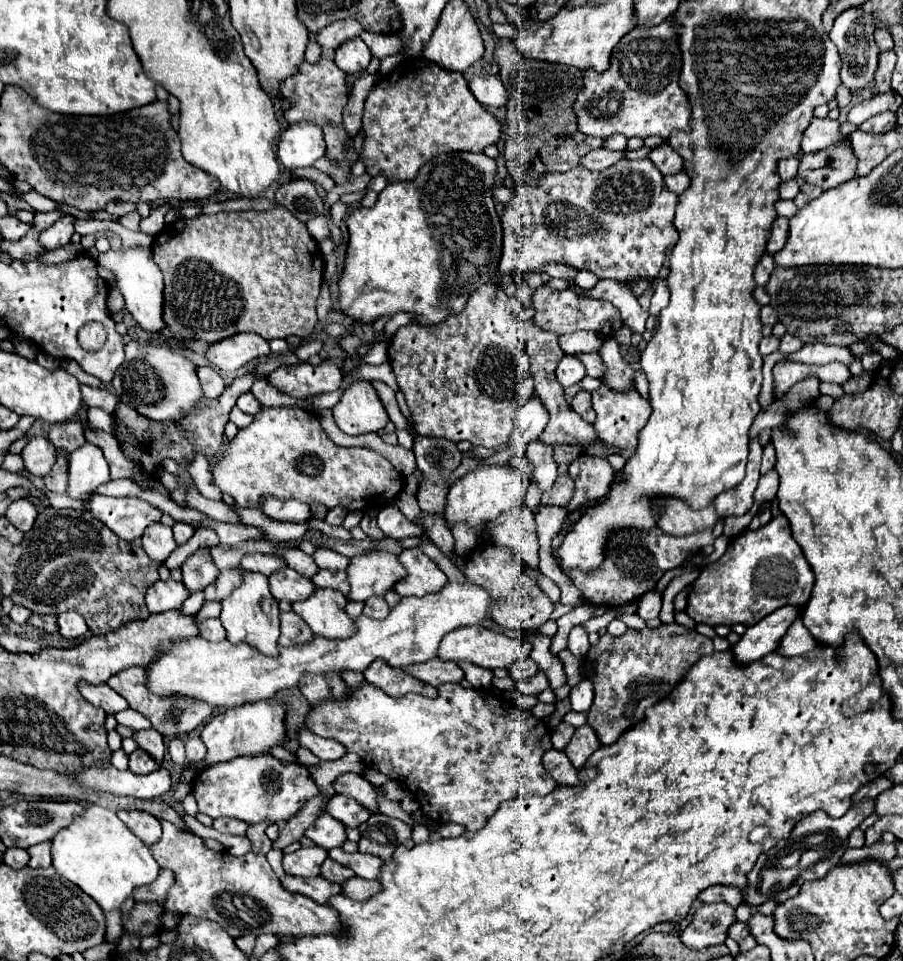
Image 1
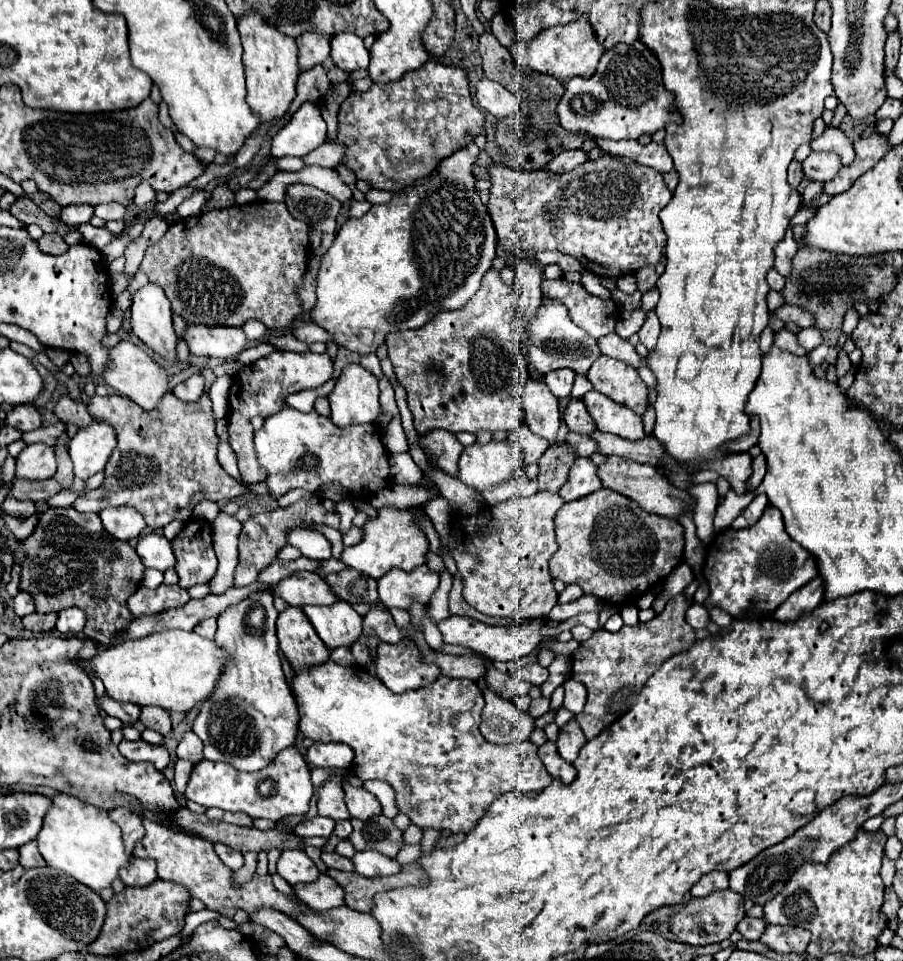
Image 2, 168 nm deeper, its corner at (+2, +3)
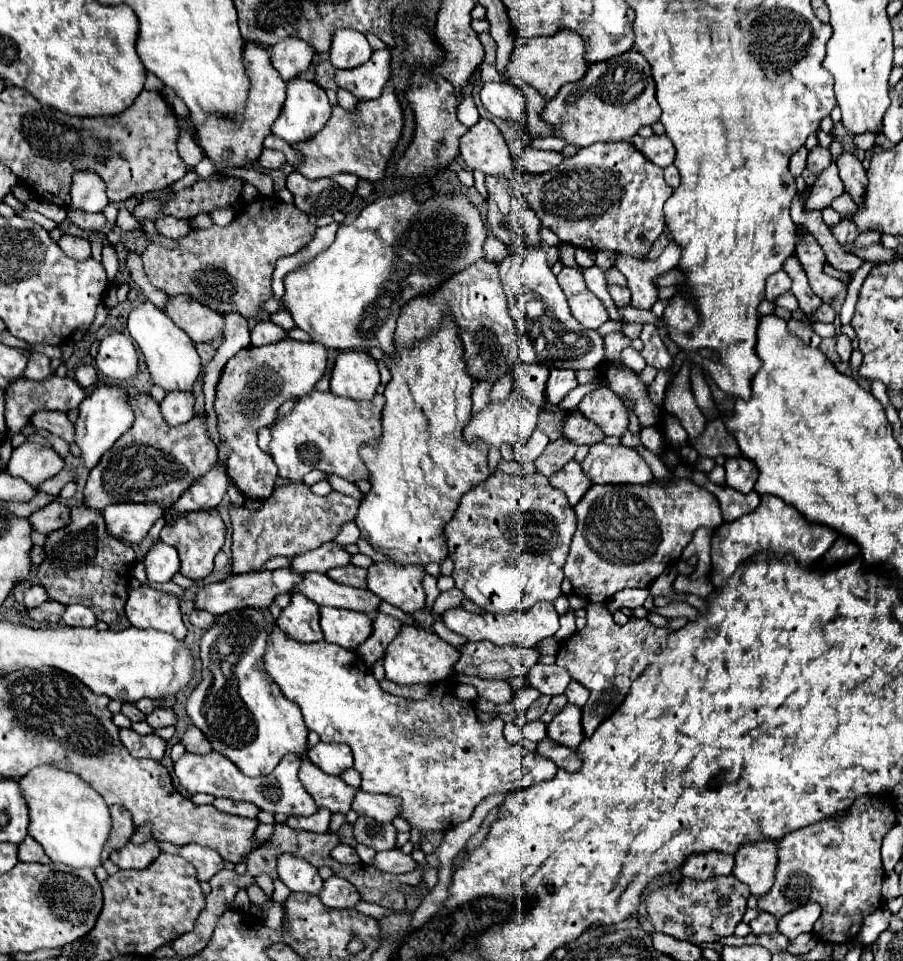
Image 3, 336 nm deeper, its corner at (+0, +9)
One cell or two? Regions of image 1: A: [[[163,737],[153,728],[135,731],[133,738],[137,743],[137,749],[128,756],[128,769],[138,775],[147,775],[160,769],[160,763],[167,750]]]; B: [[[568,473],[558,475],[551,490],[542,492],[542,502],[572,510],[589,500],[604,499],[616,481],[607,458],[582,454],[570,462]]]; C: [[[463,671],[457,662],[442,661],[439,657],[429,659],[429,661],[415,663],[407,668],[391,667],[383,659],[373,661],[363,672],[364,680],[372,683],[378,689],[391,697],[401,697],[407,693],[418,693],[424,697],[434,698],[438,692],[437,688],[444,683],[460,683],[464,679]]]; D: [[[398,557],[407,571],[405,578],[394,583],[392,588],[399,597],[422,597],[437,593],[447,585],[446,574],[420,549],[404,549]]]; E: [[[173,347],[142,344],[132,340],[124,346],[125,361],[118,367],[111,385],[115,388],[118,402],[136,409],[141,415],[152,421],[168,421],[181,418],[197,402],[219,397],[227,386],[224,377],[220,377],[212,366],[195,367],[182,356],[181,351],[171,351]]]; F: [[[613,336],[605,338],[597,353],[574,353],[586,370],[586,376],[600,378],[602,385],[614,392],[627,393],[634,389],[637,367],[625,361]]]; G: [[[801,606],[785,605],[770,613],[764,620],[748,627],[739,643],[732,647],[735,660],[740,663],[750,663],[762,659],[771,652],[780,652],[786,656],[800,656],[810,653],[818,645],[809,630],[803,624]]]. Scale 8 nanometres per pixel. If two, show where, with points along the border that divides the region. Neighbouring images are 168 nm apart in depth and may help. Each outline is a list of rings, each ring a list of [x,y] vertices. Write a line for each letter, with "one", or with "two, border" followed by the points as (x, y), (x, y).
A: two, border (137, 746), (146, 750), (160, 762)
B: two, border (569, 472), (568, 474), (573, 481), (573, 492), (565, 505), (566, 507)
C: two, border (404, 668), (405, 671), (416, 678), (432, 684), (436, 688)
D: one
E: two, border (196, 368), (196, 377), (201, 394), (204, 397)
F: two, border (598, 352), (599, 359), (604, 366), (604, 371), (600, 377)
G: two, border (801, 619), (795, 620), (788, 627), (778, 642), (776, 651)

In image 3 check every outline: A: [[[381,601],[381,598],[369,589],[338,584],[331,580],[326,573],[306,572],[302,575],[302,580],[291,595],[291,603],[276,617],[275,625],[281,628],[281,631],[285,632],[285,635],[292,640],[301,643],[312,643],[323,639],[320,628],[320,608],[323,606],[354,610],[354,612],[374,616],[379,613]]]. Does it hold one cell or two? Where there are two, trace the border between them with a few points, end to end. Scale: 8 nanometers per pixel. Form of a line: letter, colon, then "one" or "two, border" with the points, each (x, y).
A: two, border (294, 591), (304, 593), (321, 607)

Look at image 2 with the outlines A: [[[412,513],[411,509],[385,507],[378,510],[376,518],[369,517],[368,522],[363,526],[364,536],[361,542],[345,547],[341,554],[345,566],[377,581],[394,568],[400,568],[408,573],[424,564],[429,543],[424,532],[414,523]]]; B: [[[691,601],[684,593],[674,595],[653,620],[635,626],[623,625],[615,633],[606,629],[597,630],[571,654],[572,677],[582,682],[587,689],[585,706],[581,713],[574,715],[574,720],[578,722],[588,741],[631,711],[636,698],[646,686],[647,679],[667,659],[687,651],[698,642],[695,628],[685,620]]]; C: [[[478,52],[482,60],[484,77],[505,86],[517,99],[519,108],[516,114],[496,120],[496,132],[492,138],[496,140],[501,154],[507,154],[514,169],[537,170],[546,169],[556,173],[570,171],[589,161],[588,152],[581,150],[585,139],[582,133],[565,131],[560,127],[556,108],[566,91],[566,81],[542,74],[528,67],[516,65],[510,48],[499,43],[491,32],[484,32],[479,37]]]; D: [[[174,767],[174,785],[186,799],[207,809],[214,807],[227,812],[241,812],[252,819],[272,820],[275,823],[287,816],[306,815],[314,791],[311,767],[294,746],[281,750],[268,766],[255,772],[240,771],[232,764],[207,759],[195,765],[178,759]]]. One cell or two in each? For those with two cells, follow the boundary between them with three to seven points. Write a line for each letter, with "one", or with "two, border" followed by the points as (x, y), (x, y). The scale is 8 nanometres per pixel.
A: one
B: one
C: two, border (580, 149), (570, 148), (561, 151), (544, 168)
D: two, border (194, 765), (190, 771), (184, 794)

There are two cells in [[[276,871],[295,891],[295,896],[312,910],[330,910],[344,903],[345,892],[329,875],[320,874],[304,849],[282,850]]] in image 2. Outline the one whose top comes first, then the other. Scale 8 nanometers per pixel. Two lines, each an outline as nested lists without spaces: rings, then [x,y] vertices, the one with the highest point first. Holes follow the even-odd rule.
[[[304,849],[282,850],[276,864],[276,871],[294,887],[300,883],[315,882],[319,877],[319,868],[315,862],[307,856]]]
[[[329,873],[320,874],[315,882],[300,883],[293,890],[312,910],[330,910],[344,903],[345,892]]]

